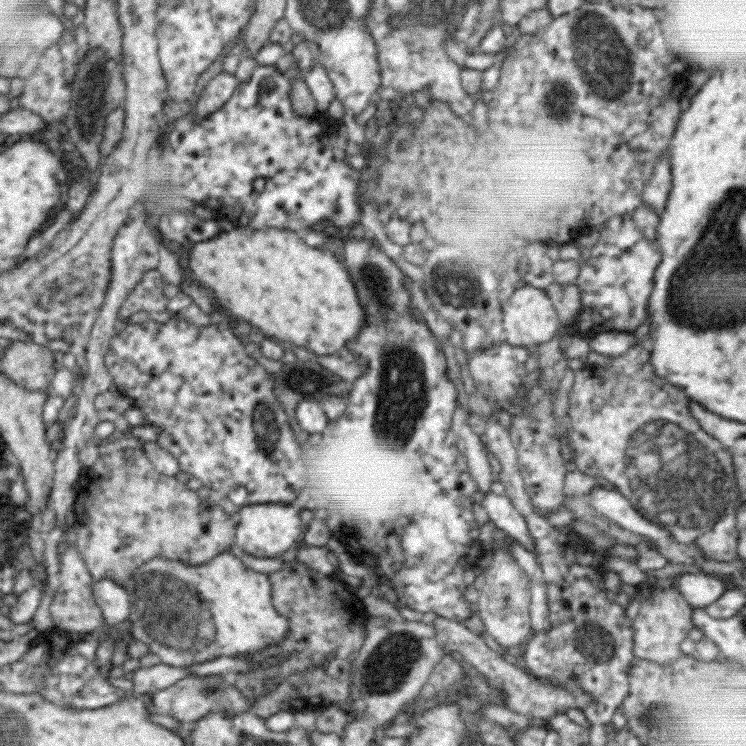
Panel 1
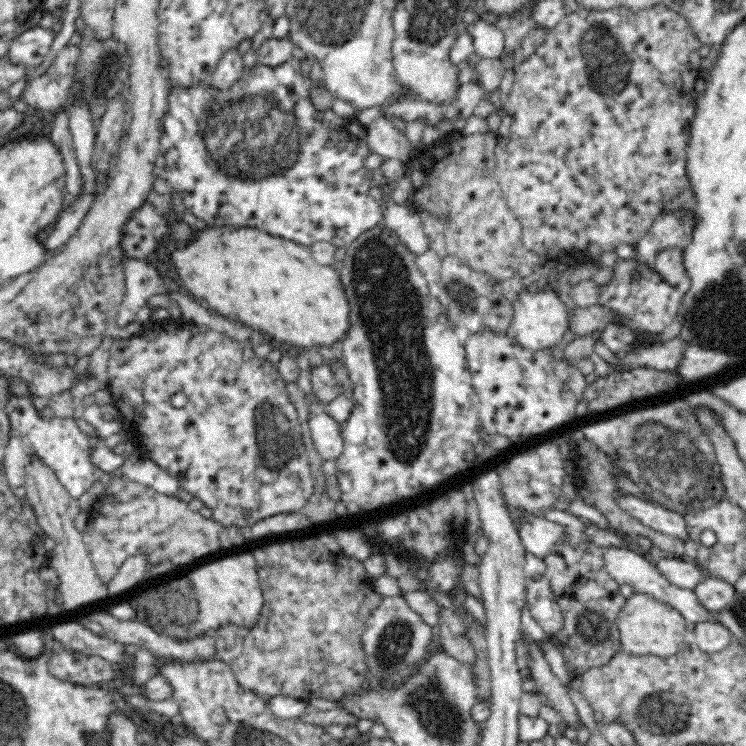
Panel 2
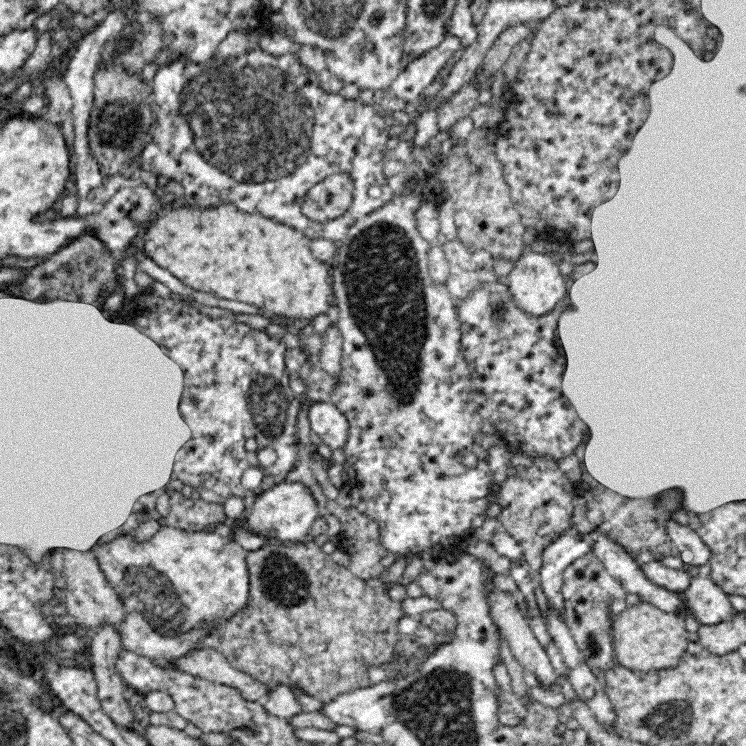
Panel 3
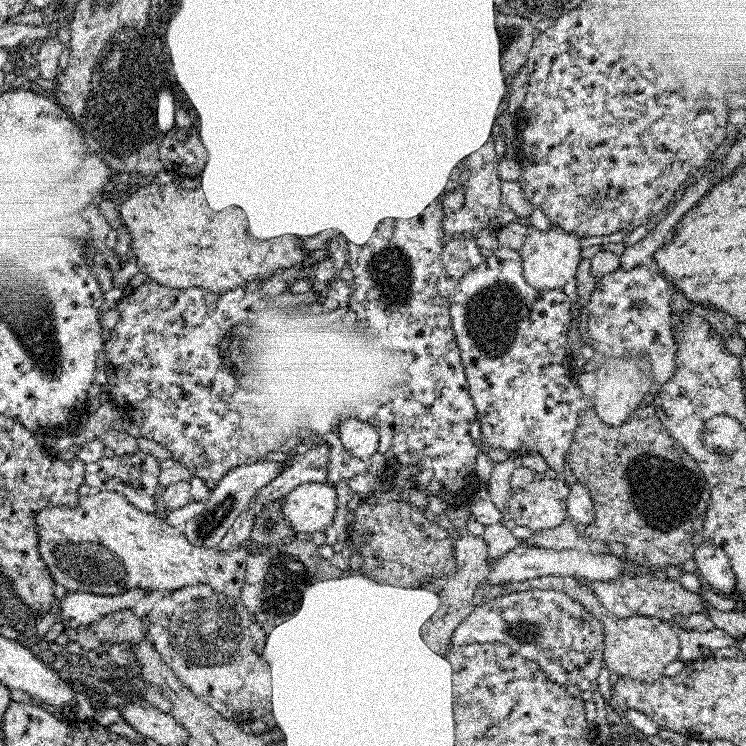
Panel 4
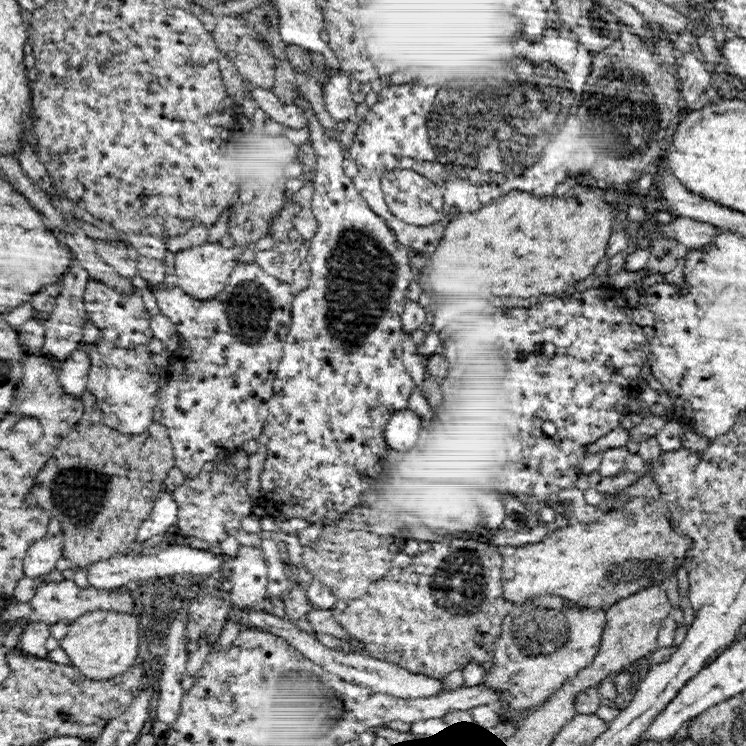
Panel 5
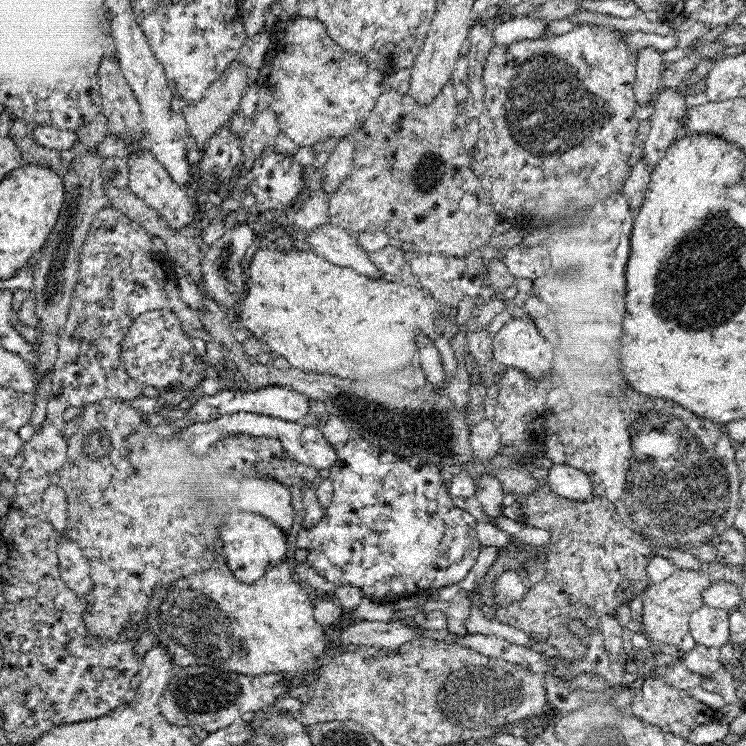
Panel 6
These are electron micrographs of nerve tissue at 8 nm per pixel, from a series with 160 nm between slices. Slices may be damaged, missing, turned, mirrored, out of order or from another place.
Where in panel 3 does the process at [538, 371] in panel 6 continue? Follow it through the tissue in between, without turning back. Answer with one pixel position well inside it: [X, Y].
[535, 283]

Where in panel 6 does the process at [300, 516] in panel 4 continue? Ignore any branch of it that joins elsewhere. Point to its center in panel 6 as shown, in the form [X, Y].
[251, 546]

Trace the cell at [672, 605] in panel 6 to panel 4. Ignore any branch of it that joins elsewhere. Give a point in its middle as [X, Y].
[639, 647]

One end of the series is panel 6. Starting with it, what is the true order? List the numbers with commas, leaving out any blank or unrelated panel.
6, 1, 2, 3, 5, 4

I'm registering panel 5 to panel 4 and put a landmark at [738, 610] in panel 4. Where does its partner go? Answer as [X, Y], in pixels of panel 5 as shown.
[7, 610]

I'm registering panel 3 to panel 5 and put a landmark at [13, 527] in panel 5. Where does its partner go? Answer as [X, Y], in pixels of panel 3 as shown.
[732, 527]

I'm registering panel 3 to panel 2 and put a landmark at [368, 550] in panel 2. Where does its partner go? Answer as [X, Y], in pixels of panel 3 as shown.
[376, 571]

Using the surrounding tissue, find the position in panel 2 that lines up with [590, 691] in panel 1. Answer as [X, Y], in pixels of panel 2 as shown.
[586, 679]

